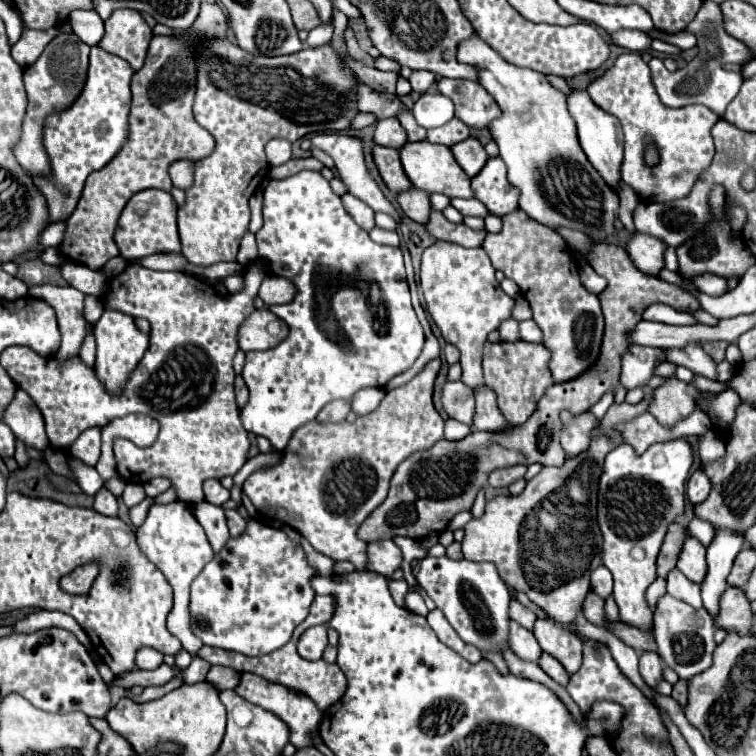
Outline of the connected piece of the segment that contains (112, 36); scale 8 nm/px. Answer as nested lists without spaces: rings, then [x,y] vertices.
[[[115,9],[105,21],[105,35],[97,47],[125,59],[137,71],[137,67],[143,67],[151,37],[151,27],[137,11]]]

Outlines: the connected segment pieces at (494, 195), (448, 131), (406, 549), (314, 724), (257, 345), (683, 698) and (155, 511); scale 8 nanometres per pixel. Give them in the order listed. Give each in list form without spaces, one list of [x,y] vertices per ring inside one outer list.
[[[491,157],[485,169],[471,179],[475,199],[479,199],[489,213],[503,217],[517,209],[517,189],[509,185],[505,163],[499,157]]]
[[[453,117],[443,127],[427,131],[427,141],[429,143],[439,143],[439,145],[445,145],[445,147],[453,147],[455,143],[461,143],[467,137],[469,137],[469,127],[463,125],[457,117]]]
[[[397,536],[393,538],[393,541],[402,551],[403,561],[400,568],[404,571],[404,579],[407,581],[409,587],[418,585],[412,573],[410,563],[414,559],[421,560],[425,558],[428,555],[428,550],[421,547],[418,541],[411,538]]]
[[[241,673],[241,683],[239,687],[235,689],[243,699],[247,699],[249,703],[253,705],[259,705],[261,709],[281,717],[281,721],[287,723],[289,727],[289,741],[295,745],[295,747],[309,747],[313,745],[311,743],[311,733],[315,733],[319,729],[319,723],[321,723],[321,711],[317,709],[317,705],[307,697],[307,695],[299,695],[291,689],[285,689],[283,685],[277,685],[277,683],[269,683],[267,679],[261,679],[259,675],[253,675],[253,673]]]
[[[257,309],[253,311],[251,317],[247,317],[239,331],[237,331],[237,343],[241,351],[265,351],[269,347],[275,347],[283,341],[283,337],[287,335],[287,325],[281,325],[281,331],[277,335],[271,335],[267,331],[267,325],[271,321],[275,321],[277,317],[273,317],[273,313],[269,309]]]
[[[679,679],[679,681],[675,683],[675,687],[673,687],[671,697],[673,697],[681,707],[685,707],[685,705],[687,705],[687,681]]]
[[[173,501],[169,505],[151,505],[145,523],[137,529],[137,543],[139,549],[157,565],[157,569],[173,587],[175,607],[169,615],[169,631],[183,643],[185,651],[195,655],[203,643],[189,629],[189,585],[193,577],[197,577],[197,573],[213,559],[213,549],[205,537],[205,531],[201,529],[201,525],[197,525],[189,505]]]

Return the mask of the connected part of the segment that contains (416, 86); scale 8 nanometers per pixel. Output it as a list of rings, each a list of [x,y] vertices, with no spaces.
[[[413,71],[411,77],[409,77],[409,81],[411,81],[413,91],[425,93],[437,81],[437,77],[435,77],[435,73],[429,73],[429,71]]]

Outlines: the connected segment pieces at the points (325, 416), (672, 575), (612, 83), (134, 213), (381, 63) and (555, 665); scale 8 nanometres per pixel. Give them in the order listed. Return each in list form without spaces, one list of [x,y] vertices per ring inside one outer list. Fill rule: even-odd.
[[[337,399],[337,401],[331,401],[329,405],[325,405],[325,409],[321,409],[321,413],[317,415],[317,421],[321,423],[327,423],[327,421],[343,421],[345,417],[348,416],[349,411],[349,401],[345,399]]]
[[[677,569],[669,571],[669,575],[665,577],[665,583],[667,583],[667,593],[673,595],[675,599],[685,601],[695,609],[703,607],[701,605],[701,585],[689,581],[681,571]]]
[[[639,53],[621,55],[615,61],[613,69],[609,69],[603,77],[595,79],[595,83],[591,83],[587,91],[597,107],[619,119],[625,133],[625,157],[621,175],[623,181],[633,187],[633,191],[643,201],[675,201],[685,197],[701,171],[711,165],[715,149],[711,127],[717,123],[719,117],[705,105],[665,109],[653,89],[649,65],[639,57]],[[645,137],[653,137],[659,147],[661,163],[655,169],[649,169],[641,157]]]
[[[157,189],[139,191],[129,199],[119,217],[115,243],[121,251],[121,257],[125,257],[127,261],[155,253],[181,253],[181,243],[177,233],[177,203],[171,199],[167,191],[157,191]]]
[[[377,57],[373,67],[379,69],[379,71],[395,71],[395,73],[401,71],[401,65],[397,61],[393,61],[393,59],[387,59],[387,57]]]
[[[541,653],[541,657],[539,657],[539,667],[553,679],[553,681],[557,681],[559,685],[567,685],[569,683],[569,673],[559,665],[559,661],[555,659],[555,657],[551,657],[549,653]]]

